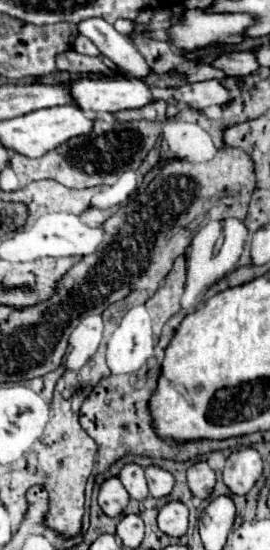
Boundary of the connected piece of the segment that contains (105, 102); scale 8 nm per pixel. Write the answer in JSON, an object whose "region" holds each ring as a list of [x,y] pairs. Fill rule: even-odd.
{"region":[[[80,79],[70,85],[76,105],[86,113],[140,109],[156,101],[152,89],[142,79]]]}

